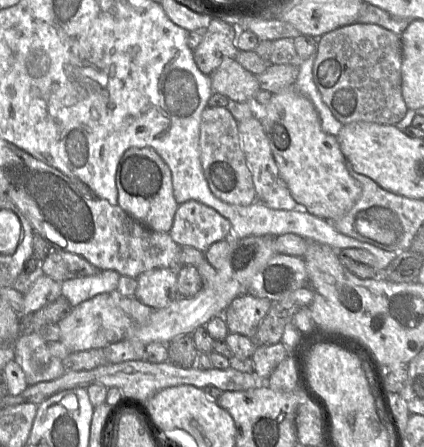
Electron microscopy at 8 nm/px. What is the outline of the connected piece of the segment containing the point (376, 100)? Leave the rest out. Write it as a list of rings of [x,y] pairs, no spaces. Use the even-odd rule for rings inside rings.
[[[355,22],[317,38],[313,80],[322,100],[343,125],[359,121],[396,125],[408,110],[402,96],[401,65],[399,35],[376,24]]]

